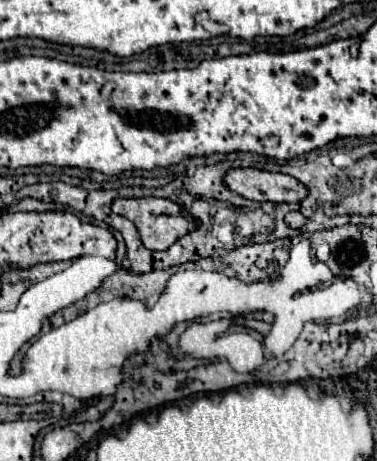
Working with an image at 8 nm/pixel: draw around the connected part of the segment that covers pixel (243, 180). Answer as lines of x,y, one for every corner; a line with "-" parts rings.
251,167
229,169
223,177
223,183
237,195
253,201
297,203
307,195
307,189
295,177

